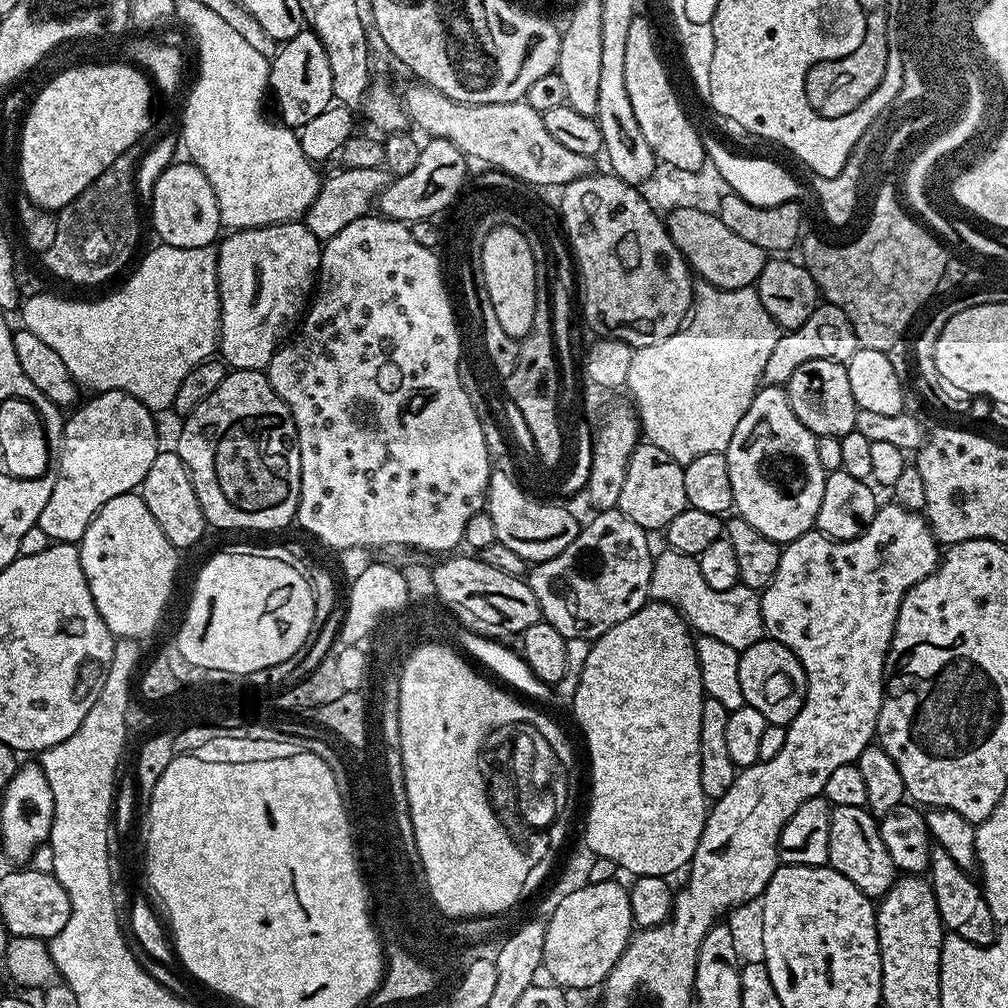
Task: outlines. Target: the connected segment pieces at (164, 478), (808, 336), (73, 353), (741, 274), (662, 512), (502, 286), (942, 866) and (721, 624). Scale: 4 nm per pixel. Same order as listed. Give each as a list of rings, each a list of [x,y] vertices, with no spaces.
[[[175,450],[157,451],[150,470],[146,470],[146,478],[140,484],[138,494],[142,502],[146,502],[146,510],[154,514],[154,522],[162,526],[162,534],[166,534],[173,548],[192,548],[203,538],[206,521],[202,506],[198,506],[198,494],[194,494],[192,479],[188,477],[186,466],[180,461]]]
[[[821,303],[802,326],[789,329],[780,336],[763,370],[763,383],[767,387],[783,387],[787,385],[790,375],[794,374],[798,366],[802,366],[804,362],[828,358],[844,364],[858,348],[856,335],[852,332],[846,314],[833,304]]]
[[[159,246],[148,252],[140,260],[136,269],[131,269],[132,277],[117,292],[104,296],[101,300],[63,300],[51,296],[48,290],[26,297],[19,305],[19,323],[38,334],[66,366],[66,370],[77,385],[96,388],[97,393],[122,390],[138,402],[142,402],[153,413],[171,409],[174,394],[182,378],[190,374],[194,366],[203,360],[213,359],[220,339],[220,295],[218,294],[218,274],[216,254],[211,247],[169,248]]]
[[[679,208],[667,213],[666,227],[668,237],[674,246],[678,246],[693,273],[703,283],[713,284],[715,288],[734,290],[753,287],[768,265],[769,253],[764,252],[762,246],[754,246],[754,242],[746,242],[746,238],[734,234],[734,230],[730,230],[730,226],[726,226],[717,213]]]
[[[647,442],[637,444],[630,458],[630,466],[626,466],[626,482],[622,485],[622,498],[618,509],[631,522],[642,529],[667,529],[678,514],[688,507],[686,498],[686,482],[684,481],[684,465],[670,458],[666,450],[658,450],[658,446]]]
[[[508,225],[498,226],[486,234],[481,244],[482,287],[490,294],[490,302],[494,305],[494,314],[498,323],[510,338],[518,342],[526,334],[530,334],[530,326],[534,326],[534,306],[536,305],[536,271],[534,270],[534,254],[530,254],[530,242],[516,228]]]
[[[936,846],[930,854],[926,876],[938,902],[938,914],[951,935],[971,944],[987,946],[995,942],[998,929],[994,922],[994,914],[990,914],[990,906],[986,902],[981,885],[973,879],[968,870],[958,866],[945,849]]]
[[[670,547],[663,551],[655,553],[653,569],[650,570],[648,595],[655,603],[677,608],[693,633],[718,638],[720,642],[726,642],[726,646],[734,646],[737,650],[749,648],[754,646],[754,642],[765,639],[759,599],[736,600],[741,592],[739,587],[725,592],[710,590],[710,586],[706,586],[706,578],[702,578],[697,557],[675,552]]]

